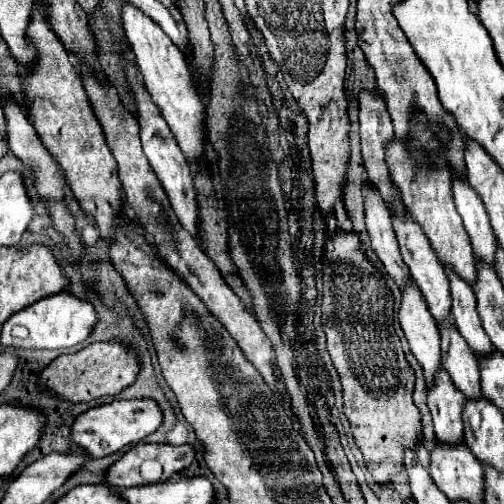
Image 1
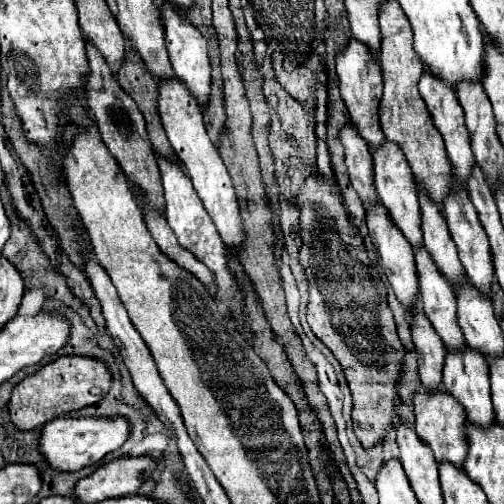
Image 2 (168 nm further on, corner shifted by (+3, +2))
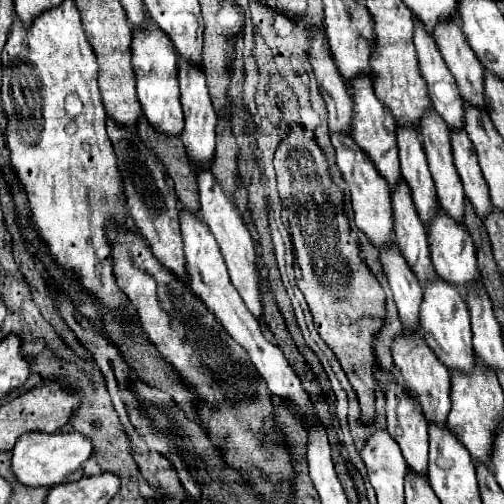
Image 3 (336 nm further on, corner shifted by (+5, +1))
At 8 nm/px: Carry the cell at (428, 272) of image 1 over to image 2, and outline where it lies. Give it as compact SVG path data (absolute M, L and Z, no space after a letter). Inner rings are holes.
M385 142L379 148L371 148L371 156L373 156L373 174L375 174L375 188L377 188L379 200L389 210L393 222L401 228L401 232L405 234L409 244L411 246L423 244L423 240L421 240L421 210L419 210L419 202L417 202L415 178L405 160L403 150L393 142Z

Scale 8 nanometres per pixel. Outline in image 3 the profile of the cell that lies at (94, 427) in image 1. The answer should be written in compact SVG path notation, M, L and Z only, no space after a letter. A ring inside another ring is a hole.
M71 431L71 433L27 433L19 437L13 447L13 473L23 485L57 485L65 481L77 481L83 473L83 463L93 455L93 443L87 435Z

